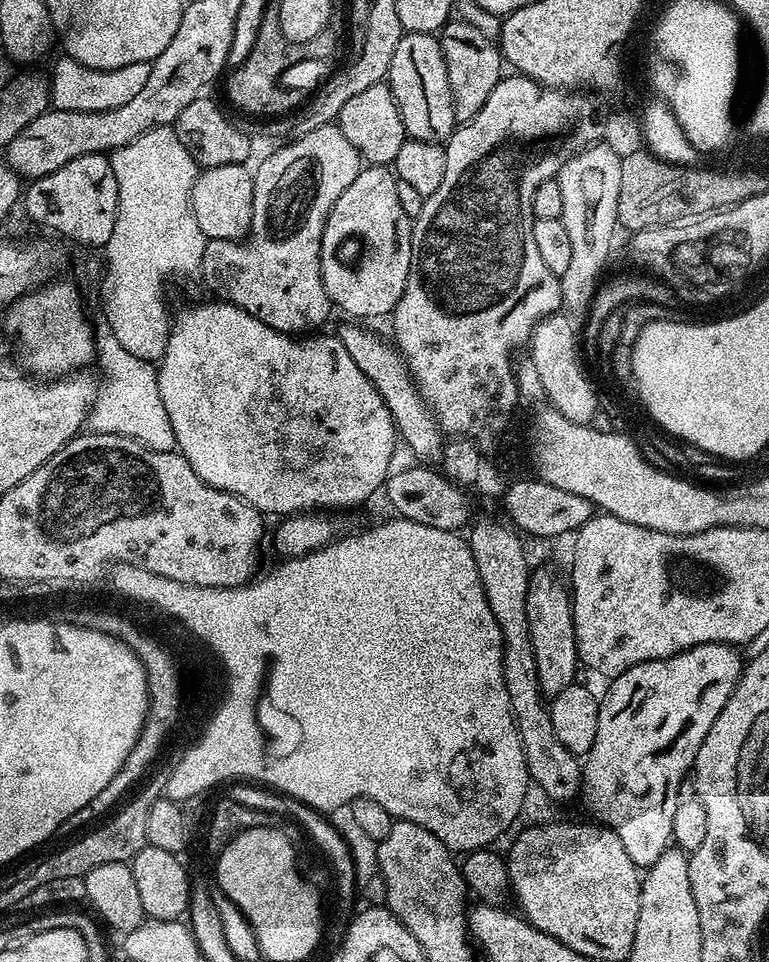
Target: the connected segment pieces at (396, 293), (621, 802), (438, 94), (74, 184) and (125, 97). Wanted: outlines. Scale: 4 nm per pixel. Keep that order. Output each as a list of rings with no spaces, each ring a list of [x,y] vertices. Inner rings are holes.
[[[361,167],[358,178],[354,178],[354,182],[346,186],[342,198],[334,202],[326,218],[320,247],[322,282],[328,292],[329,301],[335,307],[337,304],[342,311],[349,312],[352,315],[349,317],[387,317],[395,310],[398,298],[402,298],[402,290],[406,290],[406,278],[410,274],[410,258],[412,257],[412,220],[398,202],[396,182],[397,179],[391,167]]]
[[[703,644],[702,646],[694,646],[685,652],[674,654],[670,658],[651,660],[650,662],[642,662],[638,666],[630,666],[630,670],[626,670],[609,683],[612,685],[609,686],[608,693],[602,696],[600,700],[598,734],[594,738],[594,746],[590,746],[590,750],[582,760],[582,800],[584,796],[584,804],[588,807],[588,812],[592,815],[589,817],[593,821],[614,830],[614,834],[618,834],[618,838],[622,838],[622,846],[628,848],[630,862],[634,862],[637,868],[641,870],[647,870],[651,864],[658,862],[658,858],[672,844],[674,810],[681,802],[678,798],[679,783],[689,775],[690,769],[695,765],[698,750],[702,746],[706,734],[710,734],[710,726],[714,726],[718,714],[722,714],[722,706],[726,706],[730,694],[736,689],[736,684],[740,681],[742,656],[740,652],[739,654],[736,652],[739,651],[730,644]]]
[[[405,32],[394,50],[394,58],[390,61],[390,70],[386,77],[388,89],[394,94],[394,102],[402,114],[405,133],[413,140],[447,141],[457,127],[454,114],[454,102],[450,94],[450,82],[446,74],[444,52],[440,48],[439,39],[433,34],[414,34]]]
[[[86,154],[58,166],[54,174],[35,177],[22,196],[22,208],[36,224],[73,240],[76,244],[89,244],[96,250],[110,241],[115,214],[118,210],[118,181],[104,154]]]
[[[64,54],[50,71],[50,104],[58,110],[75,112],[114,110],[125,102],[130,102],[130,98],[134,98],[134,94],[138,94],[138,90],[146,86],[146,78],[150,78],[150,63],[134,62],[116,70],[94,70]]]

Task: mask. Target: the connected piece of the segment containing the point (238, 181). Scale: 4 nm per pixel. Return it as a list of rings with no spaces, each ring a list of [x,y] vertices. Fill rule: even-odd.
[[[247,163],[205,168],[192,190],[192,208],[199,229],[209,240],[243,240],[252,231],[254,214],[254,172]]]

